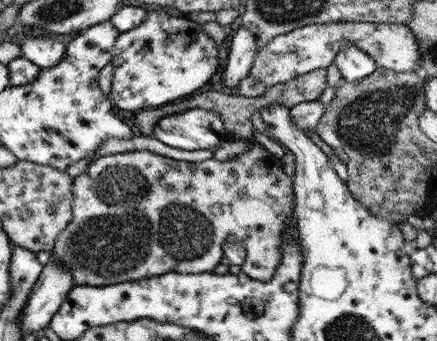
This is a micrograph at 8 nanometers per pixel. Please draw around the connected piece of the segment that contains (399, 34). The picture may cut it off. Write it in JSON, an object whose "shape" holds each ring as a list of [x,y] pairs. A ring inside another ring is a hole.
{"shape":[[[338,22],[306,24],[275,36],[258,49],[248,75],[252,76],[252,80],[260,80],[264,88],[268,89],[316,68],[326,68],[333,62],[338,49],[348,44],[366,53],[377,67],[388,68],[394,72],[421,71],[418,43],[406,25]]]}

